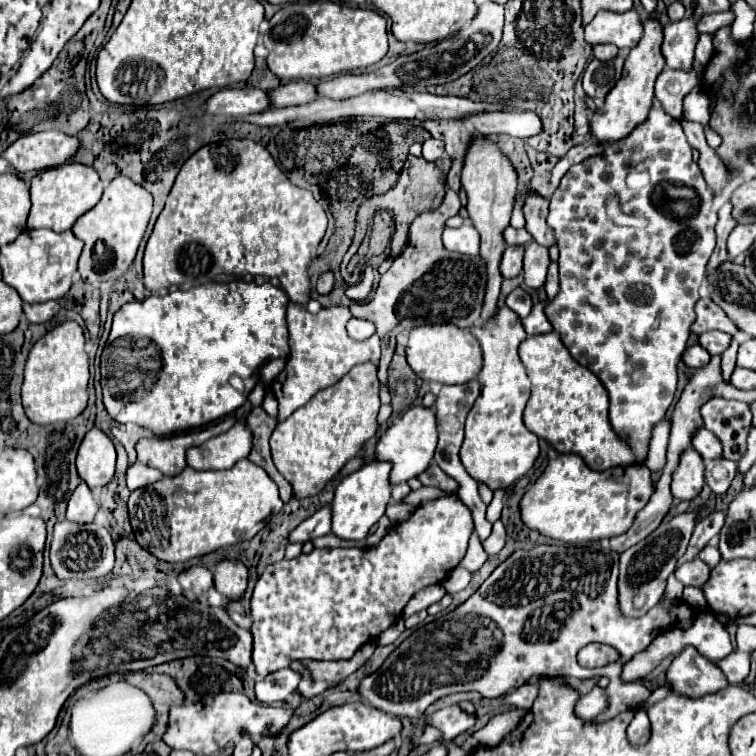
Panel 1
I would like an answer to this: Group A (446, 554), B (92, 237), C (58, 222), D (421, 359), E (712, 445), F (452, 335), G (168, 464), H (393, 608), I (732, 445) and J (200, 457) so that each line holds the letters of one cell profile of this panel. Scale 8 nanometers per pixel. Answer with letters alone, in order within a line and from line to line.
A H
B
C
D F
E
G
I
J

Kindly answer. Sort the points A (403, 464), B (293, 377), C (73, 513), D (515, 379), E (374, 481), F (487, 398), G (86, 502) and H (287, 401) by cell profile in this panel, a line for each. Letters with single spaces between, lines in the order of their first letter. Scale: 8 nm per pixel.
A
B H
C G
D F
E

